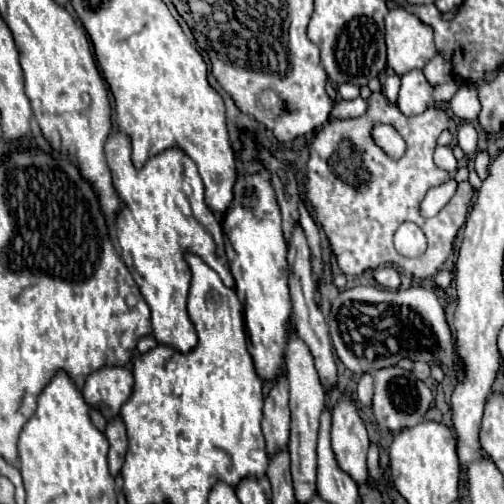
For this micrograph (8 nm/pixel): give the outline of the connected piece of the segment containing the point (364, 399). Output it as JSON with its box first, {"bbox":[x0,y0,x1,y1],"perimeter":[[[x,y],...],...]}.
{"bbox":[358,373,374,407],"perimeter":[[[364,373],[360,383],[358,383],[358,397],[360,397],[362,405],[366,405],[366,407],[372,405],[372,391],[374,391],[374,387],[372,387],[372,375]]]}

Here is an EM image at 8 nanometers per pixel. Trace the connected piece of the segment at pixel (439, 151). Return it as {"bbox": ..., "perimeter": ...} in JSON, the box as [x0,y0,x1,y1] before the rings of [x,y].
{"bbox":[434,147,458,173],"perimeter":[[[436,147],[434,151],[434,163],[442,169],[446,169],[448,173],[456,173],[458,169],[458,161],[452,155],[452,147]]]}

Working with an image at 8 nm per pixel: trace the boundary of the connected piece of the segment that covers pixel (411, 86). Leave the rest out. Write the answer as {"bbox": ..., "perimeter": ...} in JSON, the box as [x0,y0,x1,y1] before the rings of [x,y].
{"bbox":[396,71,456,115],"perimeter":[[[408,71],[400,79],[402,85],[398,91],[396,105],[404,115],[418,115],[424,109],[436,105],[438,101],[448,103],[456,93],[456,85],[452,81],[442,87],[430,87],[422,71]]]}

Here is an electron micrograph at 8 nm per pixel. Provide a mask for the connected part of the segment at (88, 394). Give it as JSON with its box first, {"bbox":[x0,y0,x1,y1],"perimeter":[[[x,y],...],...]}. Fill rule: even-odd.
{"bbox":[84,365,134,419],"perimeter":[[[104,365],[94,371],[84,383],[84,399],[102,411],[106,419],[116,417],[120,413],[122,403],[130,397],[134,385],[134,377],[126,367]]]}

